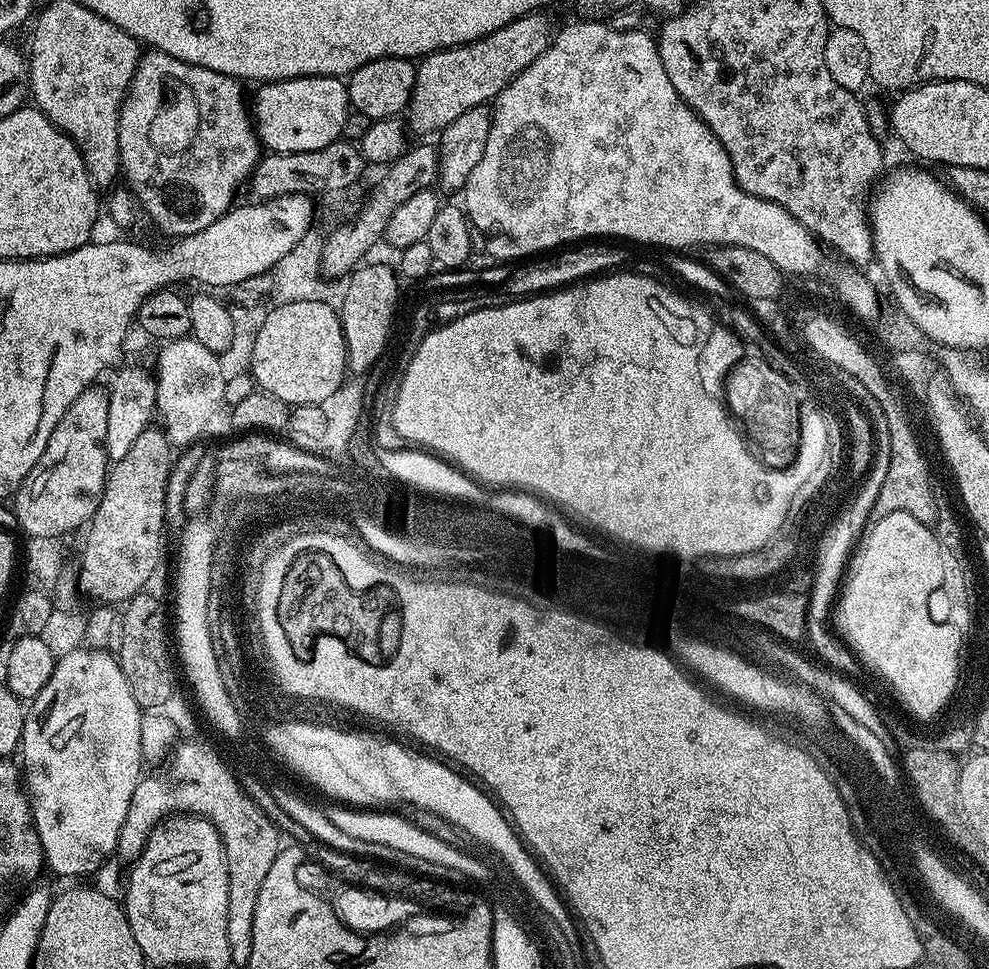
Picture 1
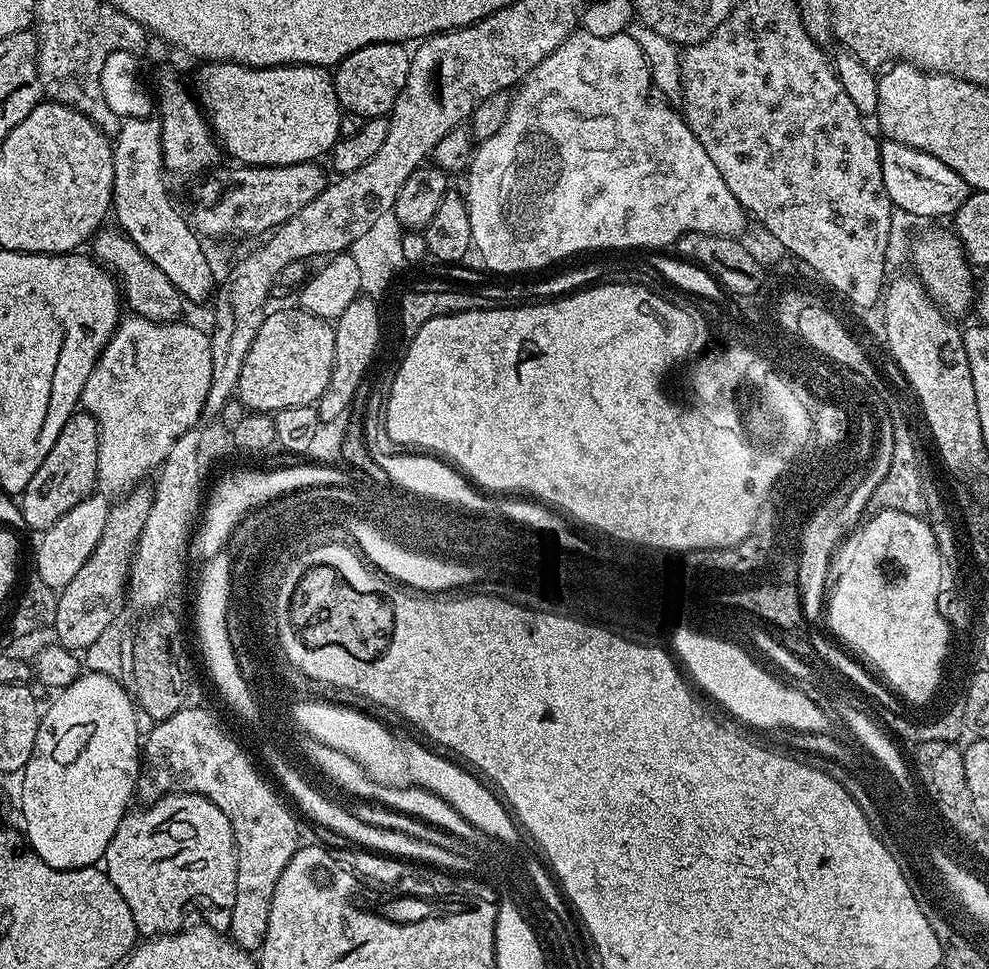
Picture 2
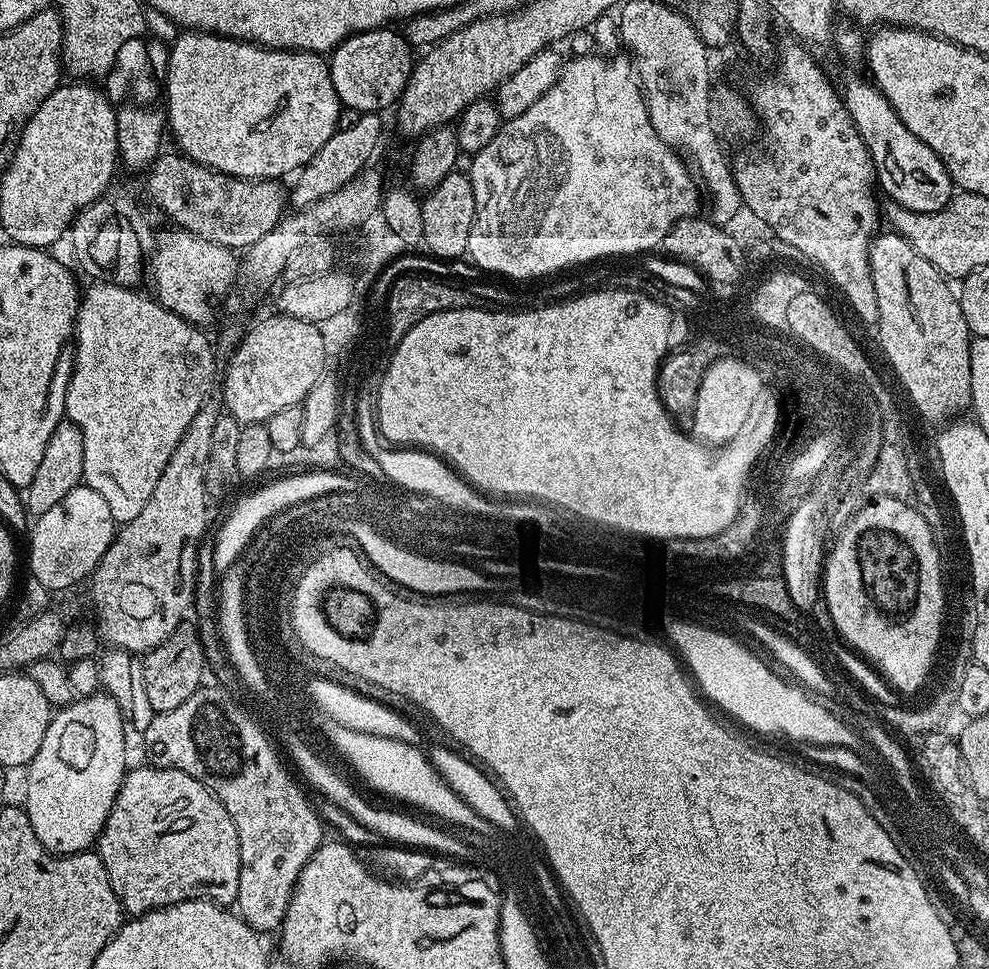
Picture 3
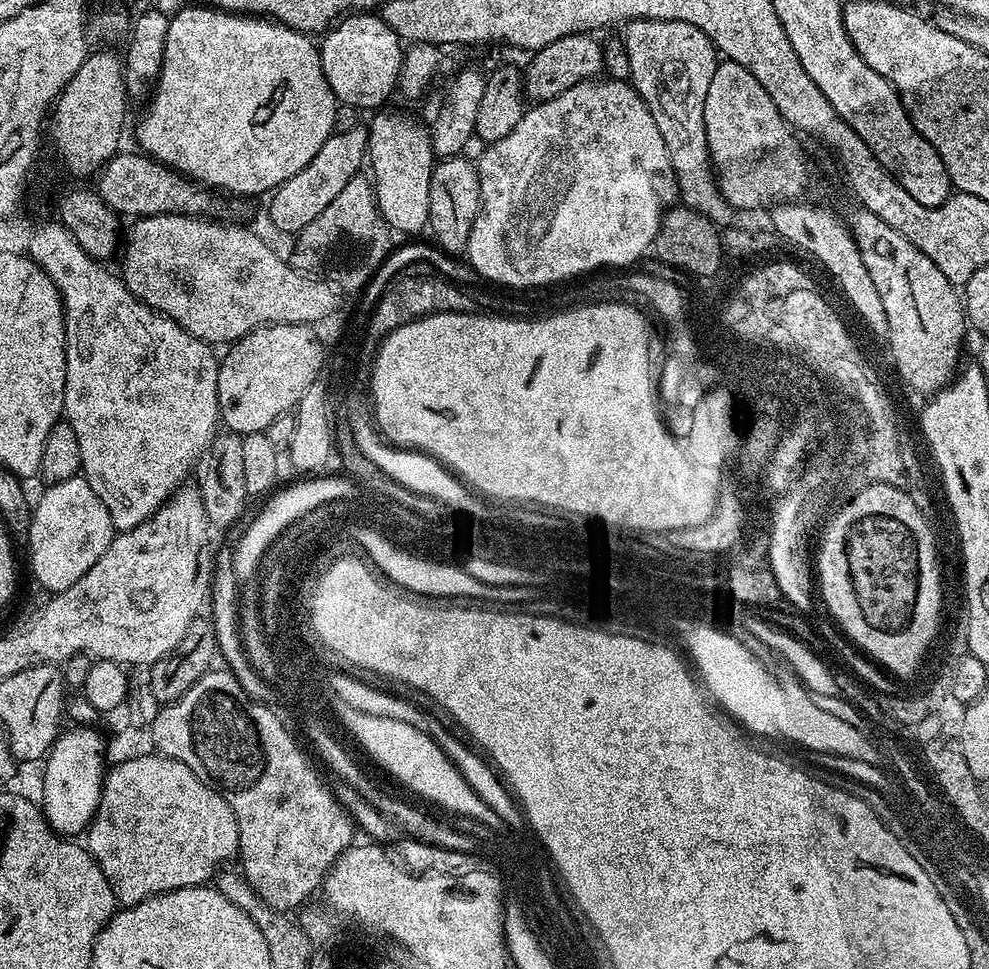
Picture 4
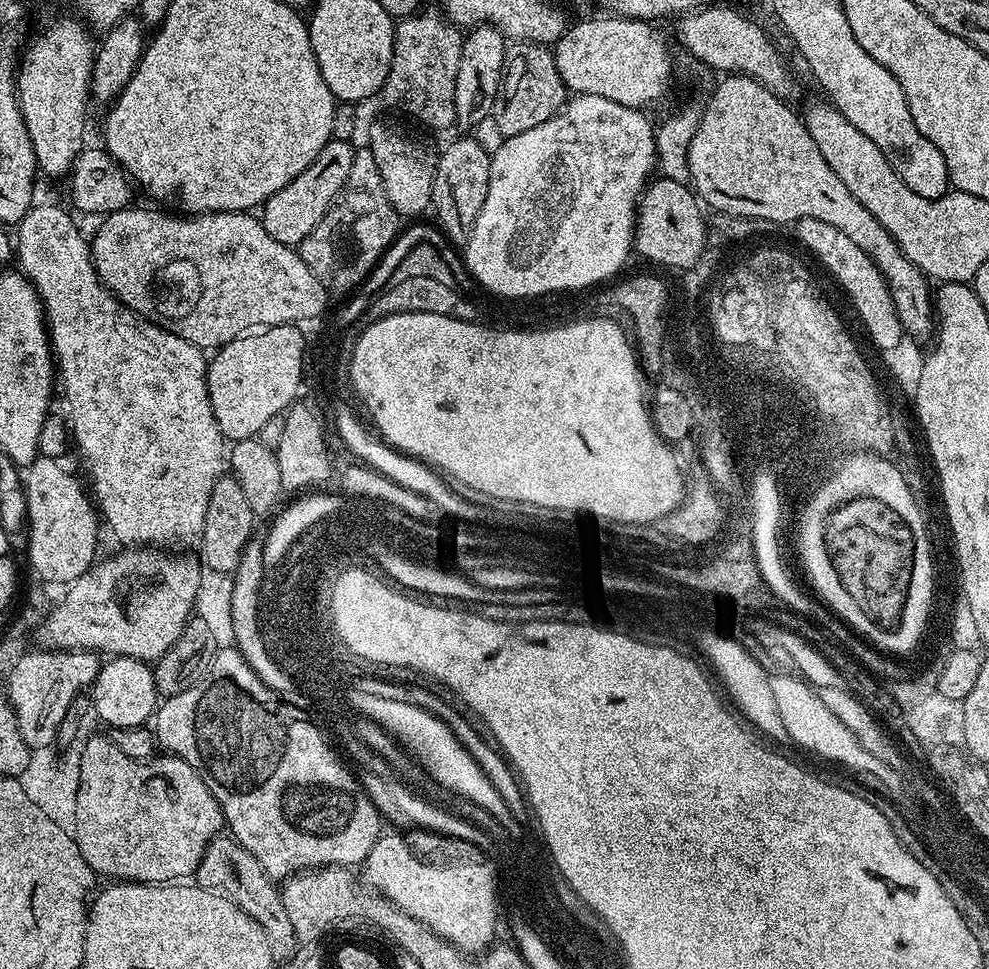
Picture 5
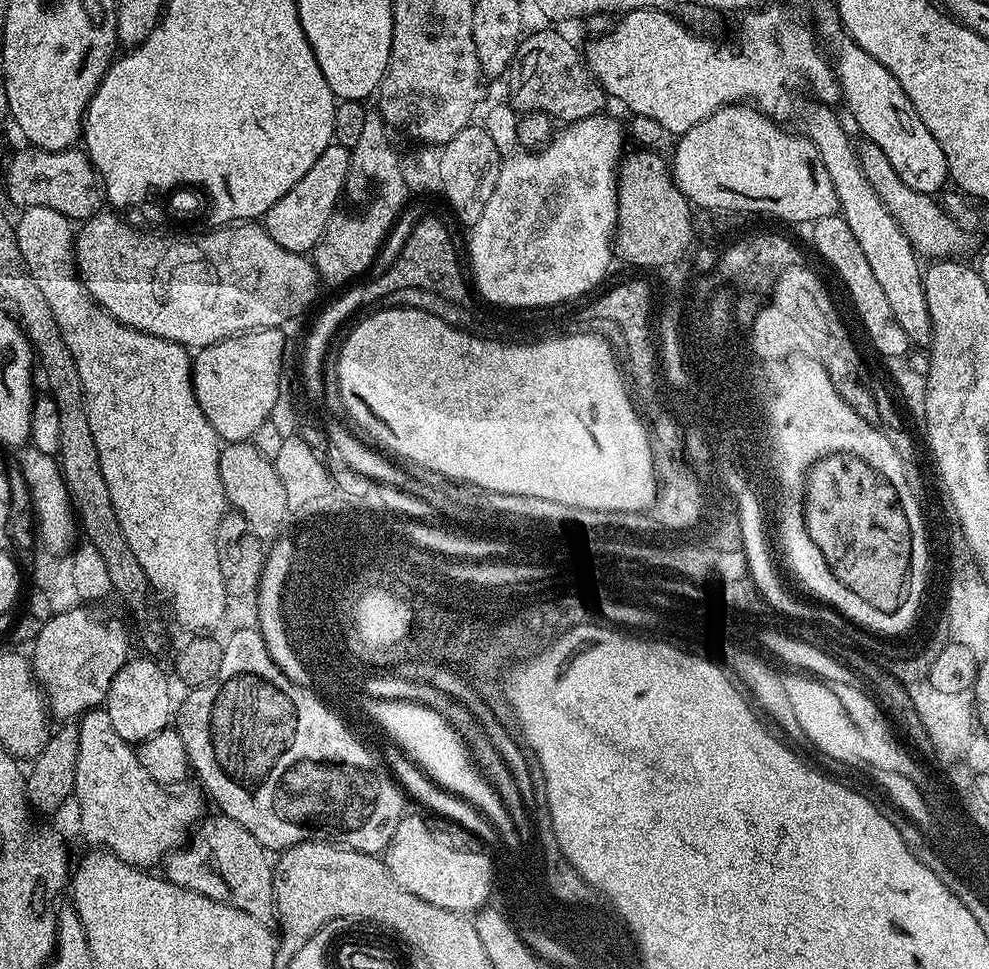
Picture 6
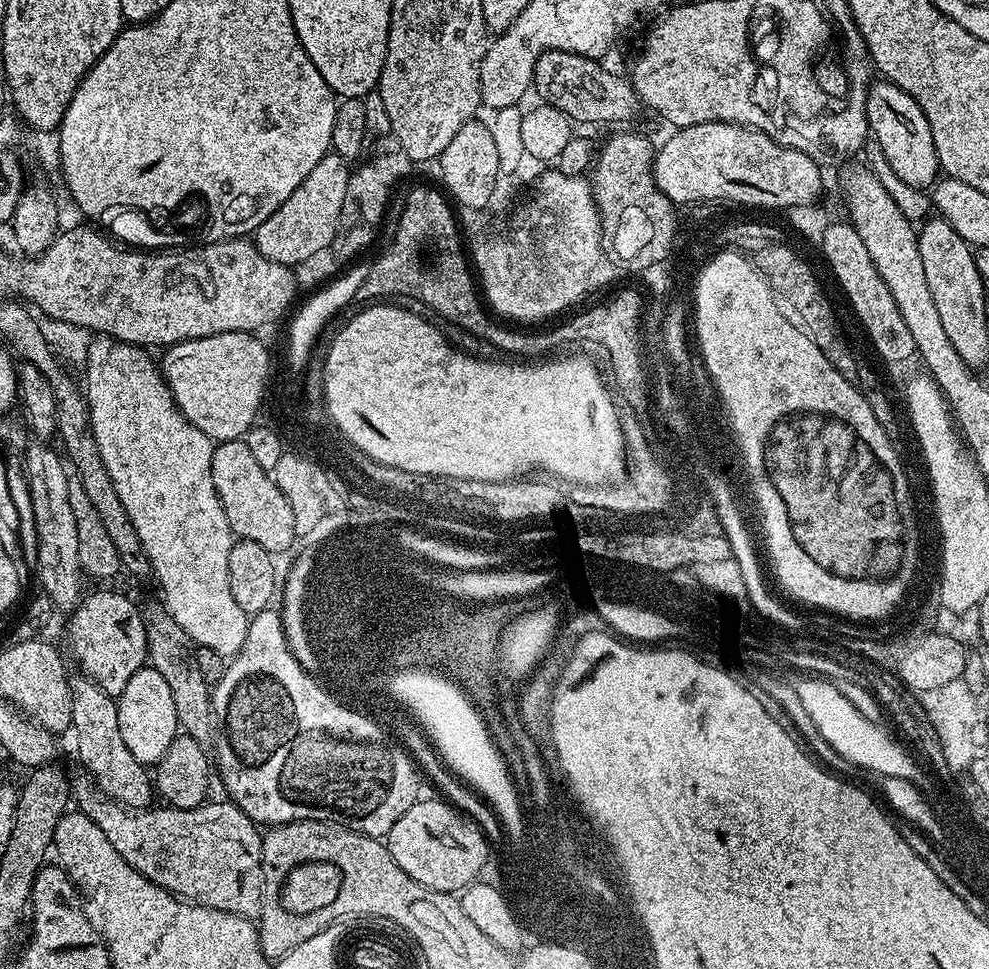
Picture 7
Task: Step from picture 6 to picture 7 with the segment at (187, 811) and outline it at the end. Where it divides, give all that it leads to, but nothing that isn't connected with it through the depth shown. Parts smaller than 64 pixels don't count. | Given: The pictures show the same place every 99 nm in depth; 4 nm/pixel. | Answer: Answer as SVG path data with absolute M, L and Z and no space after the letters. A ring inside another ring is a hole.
M83 674L69 675L68 685L72 691L71 731L76 732L76 752L84 763L83 771L110 799L119 800L128 808L149 807L154 800L154 784L149 769L140 764L138 758L126 750L126 742L122 742L116 717L116 700Z

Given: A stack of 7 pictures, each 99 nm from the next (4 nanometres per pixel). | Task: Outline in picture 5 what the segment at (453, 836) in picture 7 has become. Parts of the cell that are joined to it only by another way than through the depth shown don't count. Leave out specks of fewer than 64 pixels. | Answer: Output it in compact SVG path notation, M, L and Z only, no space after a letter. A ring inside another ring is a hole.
M380 835L364 859L362 871L367 887L391 902L395 908L410 914L410 918L420 920L430 931L461 952L483 953L497 939L498 876L493 865L488 862L432 864L429 860L418 858L403 835L390 835Z

